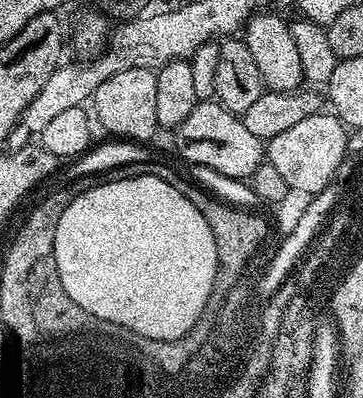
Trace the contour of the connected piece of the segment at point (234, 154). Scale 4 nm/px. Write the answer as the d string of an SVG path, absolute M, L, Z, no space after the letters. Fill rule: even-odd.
M216 101L198 102L197 107L187 113L187 121L175 128L175 135L177 151L189 165L215 169L215 173L223 173L223 177L248 180L263 162L262 140L249 132L240 117Z

